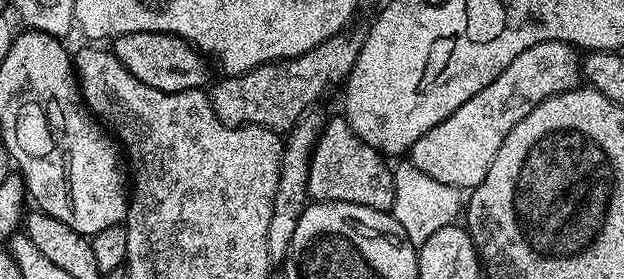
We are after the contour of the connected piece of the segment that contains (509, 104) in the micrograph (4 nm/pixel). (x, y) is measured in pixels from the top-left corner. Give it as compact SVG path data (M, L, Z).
M561 40L539 42L531 46L531 50L523 50L523 54L519 54L519 58L515 58L515 62L511 62L511 66L507 66L507 70L503 70L503 74L499 74L491 86L483 86L475 98L467 98L467 102L463 102L463 106L459 106L451 118L443 118L439 126L431 126L431 130L427 130L427 134L423 134L423 138L419 138L411 149L411 163L423 170L427 178L435 178L435 182L462 190L477 188L479 182L487 178L487 170L491 170L491 162L495 162L495 154L499 154L503 138L507 138L507 134L511 134L511 130L515 130L515 126L519 126L519 122L523 122L523 118L527 118L527 114L531 114L531 110L535 110L535 106L542 104L548 96L569 92L578 87L582 80L581 61L573 45L564 44Z

